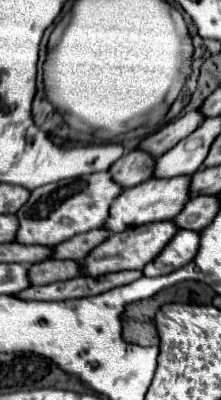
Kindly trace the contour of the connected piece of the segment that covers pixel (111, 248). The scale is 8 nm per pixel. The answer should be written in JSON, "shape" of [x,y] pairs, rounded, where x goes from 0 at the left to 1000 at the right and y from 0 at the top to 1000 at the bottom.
{"shape":[[[738,550],[738,555],[683,555],[683,560],[647,560],[620,570],[584,570],[566,580],[538,585],[502,585],[493,600],[475,600],[466,610],[448,610],[376,655],[385,675],[376,685],[403,690],[457,690],[484,680],[538,680],[538,675],[647,675],[656,660],[674,660],[701,640],[719,640],[719,630],[774,605],[774,595],[801,585],[801,560],[783,560],[783,550]]]}

